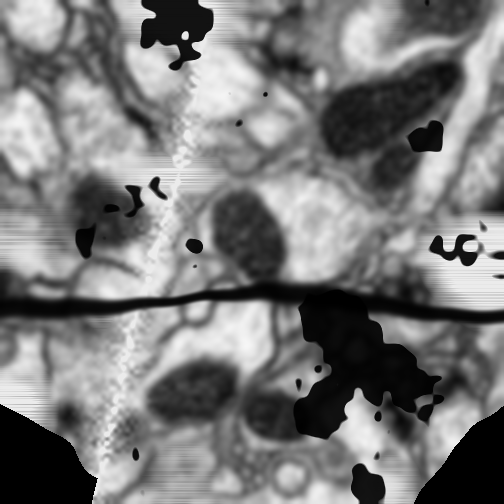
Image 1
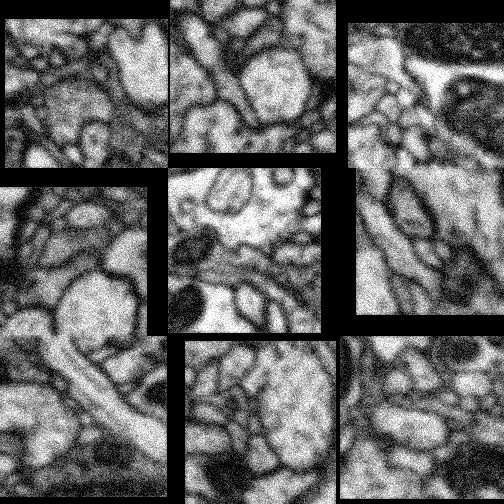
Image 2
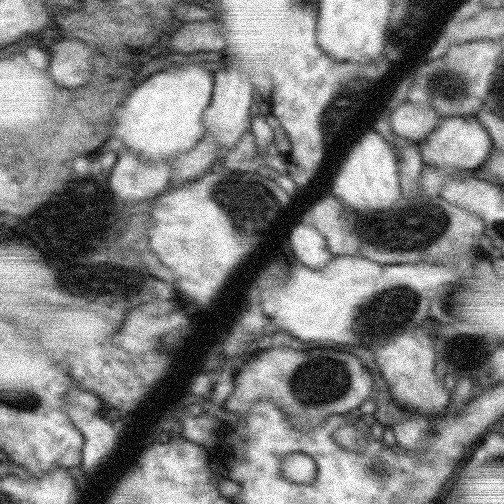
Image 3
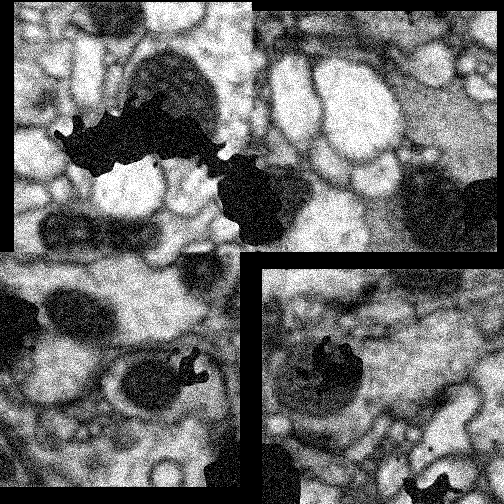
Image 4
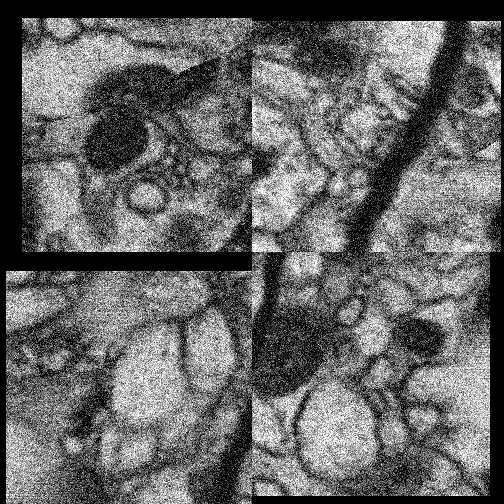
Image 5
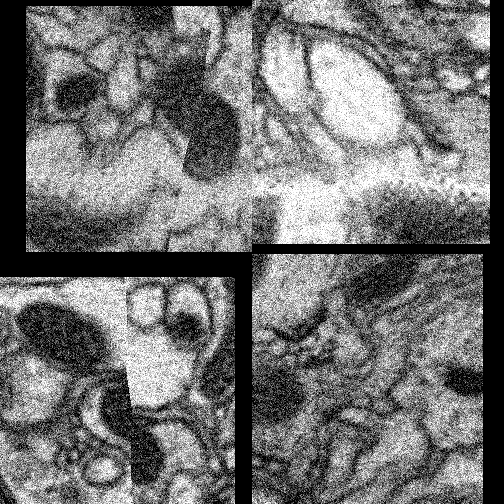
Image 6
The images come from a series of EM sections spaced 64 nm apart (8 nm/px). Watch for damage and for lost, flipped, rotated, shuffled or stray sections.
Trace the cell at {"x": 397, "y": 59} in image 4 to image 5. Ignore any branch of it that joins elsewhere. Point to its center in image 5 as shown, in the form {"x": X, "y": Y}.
{"x": 60, "y": 360}

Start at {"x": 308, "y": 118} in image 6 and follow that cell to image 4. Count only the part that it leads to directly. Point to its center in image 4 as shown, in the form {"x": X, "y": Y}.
{"x": 334, "y": 171}

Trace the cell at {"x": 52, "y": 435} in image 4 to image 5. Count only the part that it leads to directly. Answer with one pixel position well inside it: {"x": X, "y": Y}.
{"x": 204, "y": 165}

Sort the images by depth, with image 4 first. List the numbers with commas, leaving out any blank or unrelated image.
4, 3, 6, 5, 1, 2

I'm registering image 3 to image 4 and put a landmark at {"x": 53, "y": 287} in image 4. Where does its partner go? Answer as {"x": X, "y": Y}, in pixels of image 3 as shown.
{"x": 412, "y": 283}

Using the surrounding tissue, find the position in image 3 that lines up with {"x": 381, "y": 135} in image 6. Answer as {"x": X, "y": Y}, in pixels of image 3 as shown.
{"x": 151, "y": 141}

